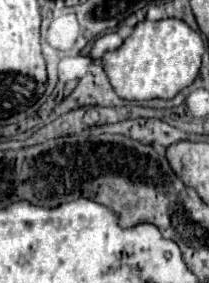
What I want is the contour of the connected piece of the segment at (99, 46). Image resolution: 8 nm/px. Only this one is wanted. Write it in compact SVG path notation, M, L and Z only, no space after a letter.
M106 34L102 38L98 38L90 50L90 58L96 60L96 58L102 58L106 52L110 50L116 50L118 46L122 44L122 38L118 34Z

